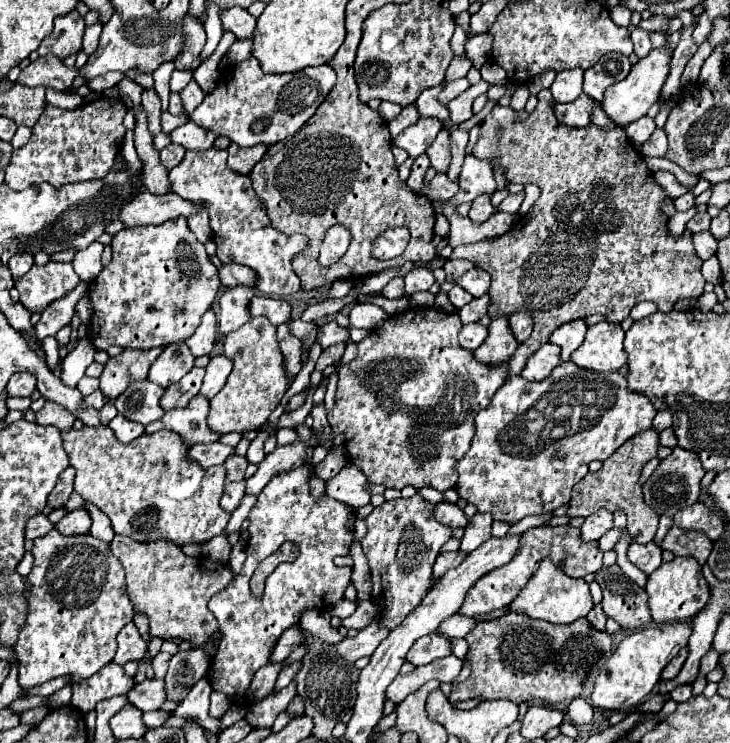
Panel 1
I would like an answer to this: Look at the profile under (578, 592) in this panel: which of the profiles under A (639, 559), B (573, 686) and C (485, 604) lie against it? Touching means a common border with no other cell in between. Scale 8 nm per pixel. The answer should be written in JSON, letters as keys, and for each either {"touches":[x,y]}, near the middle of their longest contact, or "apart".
{"A":"apart","B":{"touches":[545,620]},"C":{"touches":[537,570]}}

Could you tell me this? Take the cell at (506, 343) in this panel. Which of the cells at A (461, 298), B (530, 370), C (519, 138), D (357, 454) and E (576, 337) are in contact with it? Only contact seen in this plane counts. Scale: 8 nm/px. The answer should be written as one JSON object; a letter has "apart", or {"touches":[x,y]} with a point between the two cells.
{"A":"apart","B":"apart","C":{"touches":[513,353]},"D":{"touches":[486,363]},"E":"apart"}

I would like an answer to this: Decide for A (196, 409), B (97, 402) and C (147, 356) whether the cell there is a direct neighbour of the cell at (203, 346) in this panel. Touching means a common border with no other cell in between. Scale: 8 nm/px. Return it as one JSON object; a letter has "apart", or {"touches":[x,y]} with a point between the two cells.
{"A":"apart","B":"apart","C":"apart"}

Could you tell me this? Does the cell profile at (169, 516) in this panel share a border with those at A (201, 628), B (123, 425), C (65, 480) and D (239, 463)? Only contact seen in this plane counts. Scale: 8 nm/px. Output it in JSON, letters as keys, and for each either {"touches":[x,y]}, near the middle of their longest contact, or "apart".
{"A":{"touches":[148,541]},"B":{"touches":[119,439]},"C":{"touches":[74,476]},"D":{"touches":[225,474]}}

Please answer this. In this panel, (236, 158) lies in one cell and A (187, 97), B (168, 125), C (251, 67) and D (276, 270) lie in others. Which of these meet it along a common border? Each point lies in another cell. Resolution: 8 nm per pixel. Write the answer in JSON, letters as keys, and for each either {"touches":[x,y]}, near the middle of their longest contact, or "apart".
{"A":"apart","B":"apart","C":{"touches":[250,145]},"D":{"touches":[232,169]}}

